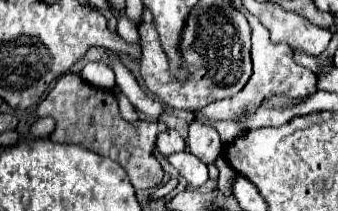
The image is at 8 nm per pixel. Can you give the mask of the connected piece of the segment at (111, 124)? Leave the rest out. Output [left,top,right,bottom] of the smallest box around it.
[36,74,168,190]

